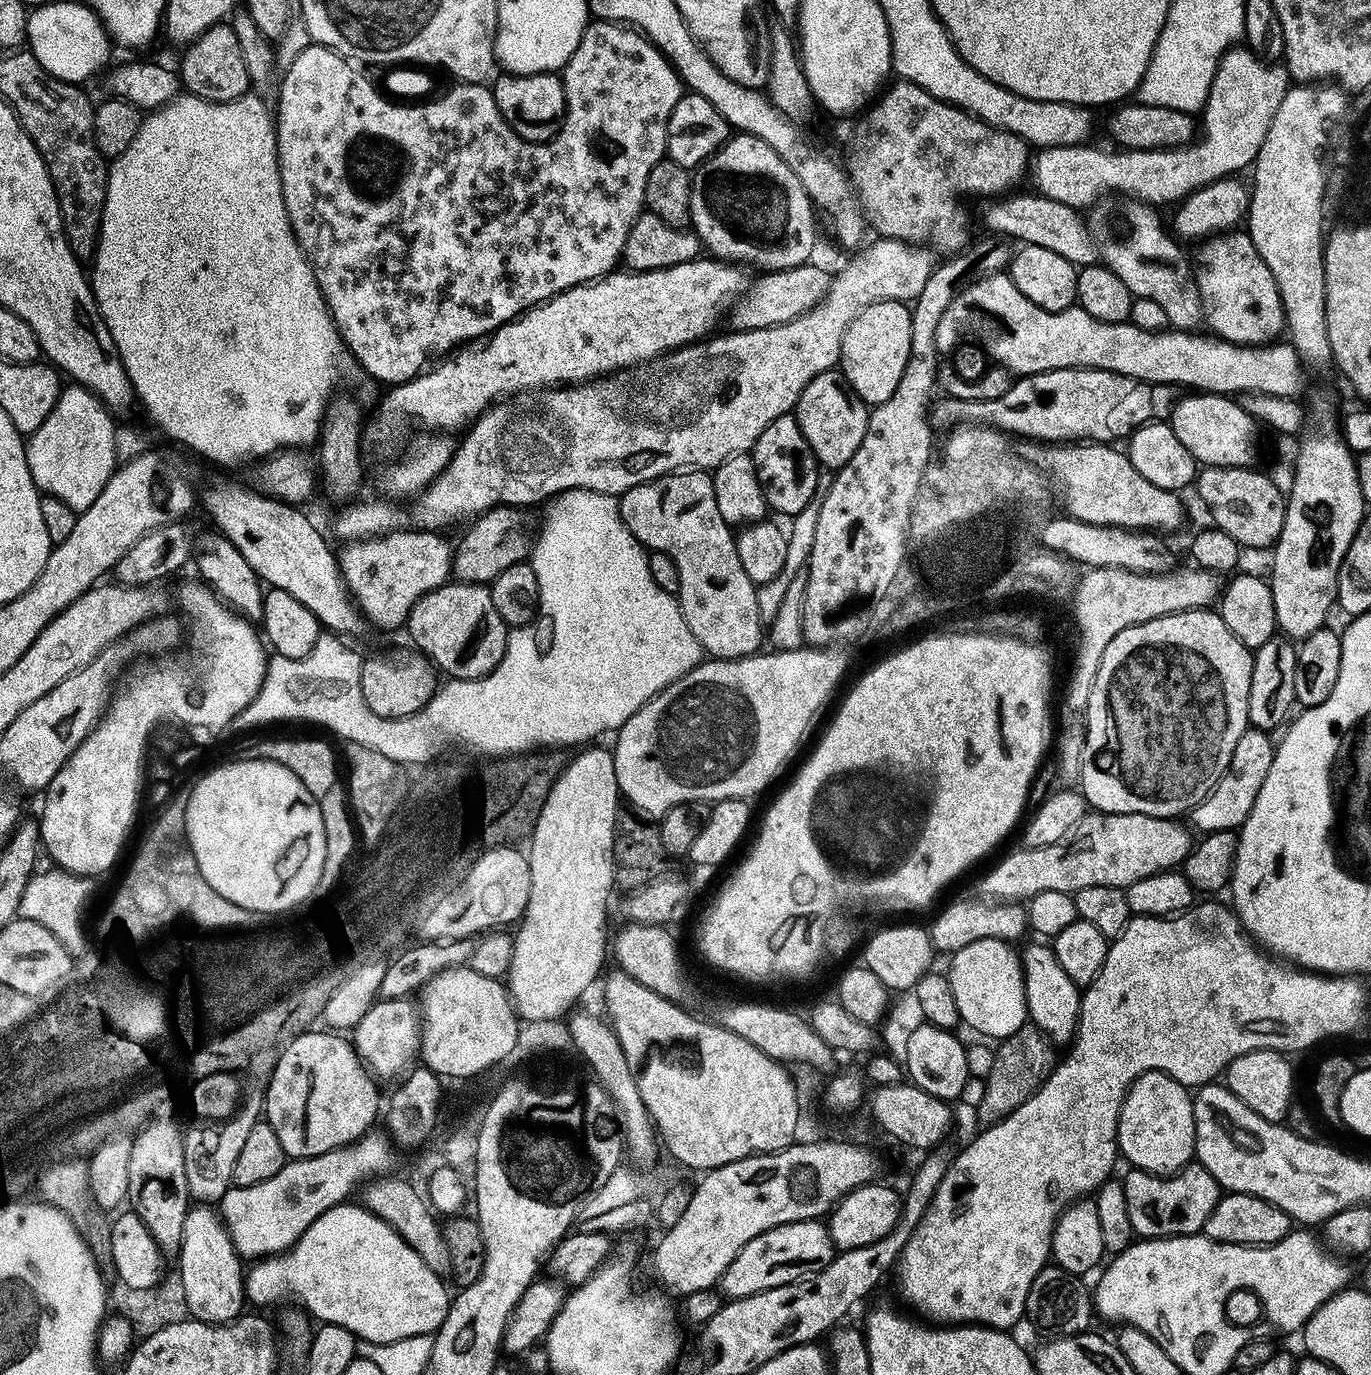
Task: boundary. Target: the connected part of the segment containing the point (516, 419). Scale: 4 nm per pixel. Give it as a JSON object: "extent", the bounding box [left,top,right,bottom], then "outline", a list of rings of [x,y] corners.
{"extent":[415,238,934,530],"outline":[[[876,238],[876,241],[869,248],[863,248],[859,249],[859,252],[861,251],[860,256],[854,257],[852,264],[846,265],[837,276],[835,273],[831,277],[828,293],[810,311],[790,322],[779,324],[773,328],[759,328],[749,332],[732,330],[729,331],[729,336],[713,335],[703,342],[686,344],[682,348],[674,348],[671,352],[653,356],[652,359],[645,360],[643,364],[634,364],[631,368],[621,368],[618,372],[609,372],[607,376],[597,376],[594,380],[586,380],[571,386],[549,386],[543,390],[517,392],[515,396],[509,396],[493,404],[481,416],[476,417],[471,427],[463,433],[463,435],[465,434],[464,441],[455,445],[450,463],[440,471],[440,475],[423,492],[419,493],[418,499],[415,501],[415,503],[417,502],[416,520],[420,523],[417,525],[428,530],[440,530],[443,529],[442,526],[447,520],[460,520],[463,516],[474,518],[482,512],[487,512],[489,508],[497,506],[529,506],[528,504],[540,503],[543,505],[549,498],[555,498],[560,493],[569,492],[575,488],[585,488],[591,492],[601,492],[607,496],[619,498],[624,495],[624,492],[630,491],[632,487],[650,480],[656,480],[660,476],[667,476],[668,473],[689,469],[714,470],[723,460],[737,456],[739,452],[751,453],[752,447],[756,445],[756,439],[762,434],[762,430],[766,430],[766,426],[770,426],[770,422],[774,422],[779,416],[789,415],[795,409],[805,386],[818,374],[831,372],[839,365],[842,338],[846,334],[850,322],[854,322],[854,318],[858,318],[858,314],[862,314],[862,310],[866,310],[866,306],[883,300],[915,302],[918,294],[922,294],[922,286],[926,286],[934,267],[934,259],[932,260],[931,256],[933,253],[927,247],[907,240]]]}

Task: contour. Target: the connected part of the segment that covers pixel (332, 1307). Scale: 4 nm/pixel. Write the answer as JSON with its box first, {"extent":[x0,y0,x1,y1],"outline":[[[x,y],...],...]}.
{"extent":[246,1202,450,1344],"outline":[[[345,1202],[336,1204],[330,1210],[326,1210],[317,1218],[308,1229],[300,1235],[299,1240],[292,1245],[291,1248],[253,1263],[246,1272],[246,1296],[249,1301],[252,1300],[256,1304],[280,1304],[283,1300],[300,1300],[299,1307],[307,1312],[309,1317],[315,1318],[317,1321],[325,1324],[337,1324],[346,1330],[350,1330],[361,1341],[369,1344],[385,1344],[386,1342],[398,1342],[402,1338],[410,1338],[411,1336],[426,1336],[435,1333],[436,1329],[446,1318],[450,1307],[450,1292],[444,1289],[445,1281],[430,1270],[422,1258],[407,1244],[406,1241],[396,1232],[395,1228],[389,1225],[381,1217],[369,1212],[359,1203]]]}

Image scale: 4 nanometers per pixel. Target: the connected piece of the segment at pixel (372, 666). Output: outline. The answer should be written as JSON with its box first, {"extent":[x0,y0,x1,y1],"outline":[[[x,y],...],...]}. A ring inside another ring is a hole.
{"extent":[361,652,438,719],"outline":[[[398,652],[388,656],[367,657],[361,668],[362,696],[368,707],[377,716],[386,719],[400,719],[411,716],[427,704],[429,698],[438,690],[437,671],[423,653]]]}

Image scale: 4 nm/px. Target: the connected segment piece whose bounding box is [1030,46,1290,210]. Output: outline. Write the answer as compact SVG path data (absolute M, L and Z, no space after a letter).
M1233 47L1220 57L1202 112L1204 137L1200 136L1191 146L1169 147L1167 150L1120 150L1116 157L1089 146L1041 149L1030 168L1037 186L1035 189L1041 195L1077 210L1084 210L1087 204L1094 203L1107 188L1133 192L1136 195L1133 197L1161 206L1167 200L1179 201L1197 186L1236 174L1247 164L1249 167L1259 156L1274 114L1289 90L1290 73L1287 67L1263 64L1255 56L1255 51L1247 52L1240 47Z

